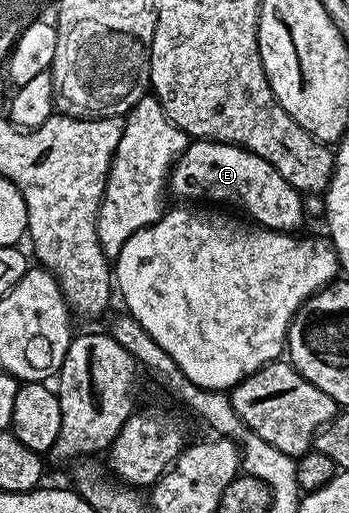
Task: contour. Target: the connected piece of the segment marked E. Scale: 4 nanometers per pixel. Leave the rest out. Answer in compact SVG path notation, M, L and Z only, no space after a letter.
M193 139L189 143L170 169L170 192L181 196L184 202L211 202L216 206L241 208L246 215L256 219L253 221L259 227L273 228L275 232L299 229L296 227L306 217L301 193L270 166L266 158L258 158L258 154L247 152L237 144L223 144L217 140Z

